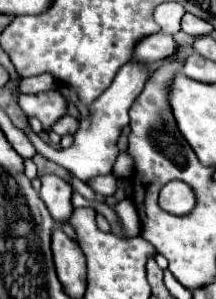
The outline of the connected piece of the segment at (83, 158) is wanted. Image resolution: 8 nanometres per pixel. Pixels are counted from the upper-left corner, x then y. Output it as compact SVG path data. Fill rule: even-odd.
M129 60L125 66L121 66L121 70L117 72L113 84L89 106L89 118L81 120L79 130L75 132L75 142L71 148L67 150L55 150L51 146L47 146L35 132L31 132L31 128L23 130L25 136L31 140L31 144L37 148L37 152L57 164L61 164L63 168L67 168L69 172L73 172L73 176L77 176L79 180L87 182L93 176L101 176L101 174L109 174L115 158L119 154L117 150L117 138L121 134L121 128L129 124L129 108L133 104L133 100L141 94L145 82L149 80L151 70L147 64L137 62L137 60Z

